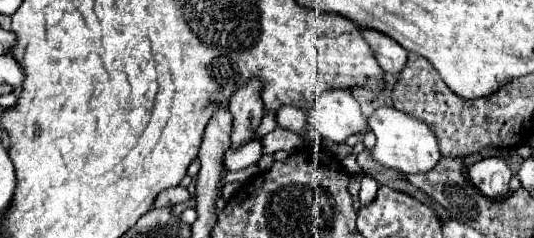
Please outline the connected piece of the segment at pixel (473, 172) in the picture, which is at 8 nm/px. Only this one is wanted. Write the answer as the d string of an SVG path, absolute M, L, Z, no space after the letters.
M485 157L467 167L467 179L475 185L485 197L501 199L509 193L511 169L501 157Z

